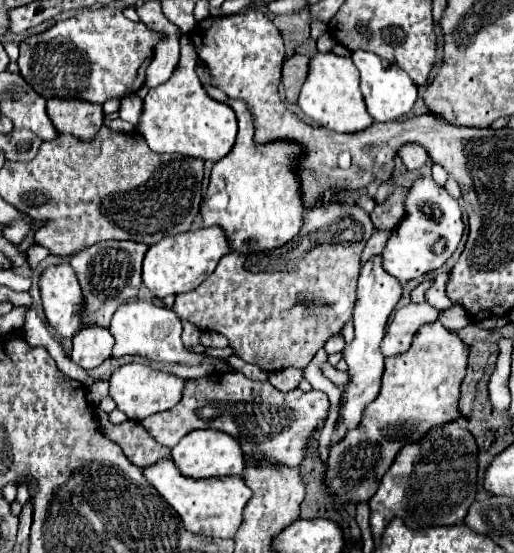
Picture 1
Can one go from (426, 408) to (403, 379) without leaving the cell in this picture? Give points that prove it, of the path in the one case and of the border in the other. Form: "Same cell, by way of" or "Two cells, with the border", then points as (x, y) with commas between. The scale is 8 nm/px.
Same cell, by way of (410, 384)

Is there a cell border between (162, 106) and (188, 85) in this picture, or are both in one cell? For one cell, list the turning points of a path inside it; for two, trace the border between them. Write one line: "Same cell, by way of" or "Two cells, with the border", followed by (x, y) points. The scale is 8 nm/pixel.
Same cell, by way of (170, 90)

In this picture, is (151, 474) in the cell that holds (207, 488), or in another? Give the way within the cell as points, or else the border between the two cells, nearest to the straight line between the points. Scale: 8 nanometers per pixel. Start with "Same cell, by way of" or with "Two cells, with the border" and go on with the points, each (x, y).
Same cell, by way of (179, 492)

